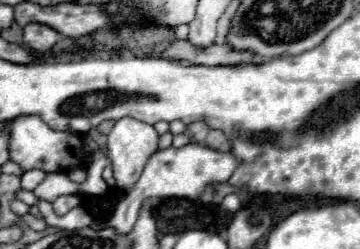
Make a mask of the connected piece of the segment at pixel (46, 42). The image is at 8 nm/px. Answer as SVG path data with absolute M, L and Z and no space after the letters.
M28 24L24 26L22 40L34 52L50 52L58 40L58 32L44 24Z

